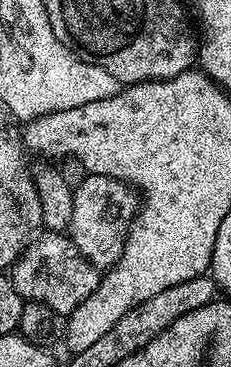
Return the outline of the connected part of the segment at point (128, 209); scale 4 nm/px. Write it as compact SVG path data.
M87 173L82 177L84 179L80 181L79 187L77 183L74 188L75 200L69 235L75 240L77 249L93 266L110 269L127 248L127 238L141 211L140 192L132 184L108 175Z

